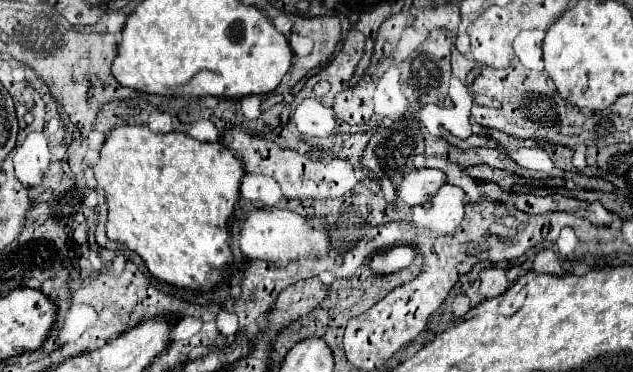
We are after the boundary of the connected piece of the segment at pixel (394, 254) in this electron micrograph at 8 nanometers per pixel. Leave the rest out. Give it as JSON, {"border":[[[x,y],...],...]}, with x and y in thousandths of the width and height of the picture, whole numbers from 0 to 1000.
{"border":[[[624,661],[611,677],[599,677],[589,688],[583,704],[586,731],[592,742],[611,742],[630,726],[640,726],[656,694],[656,667],[652,661]]]}

